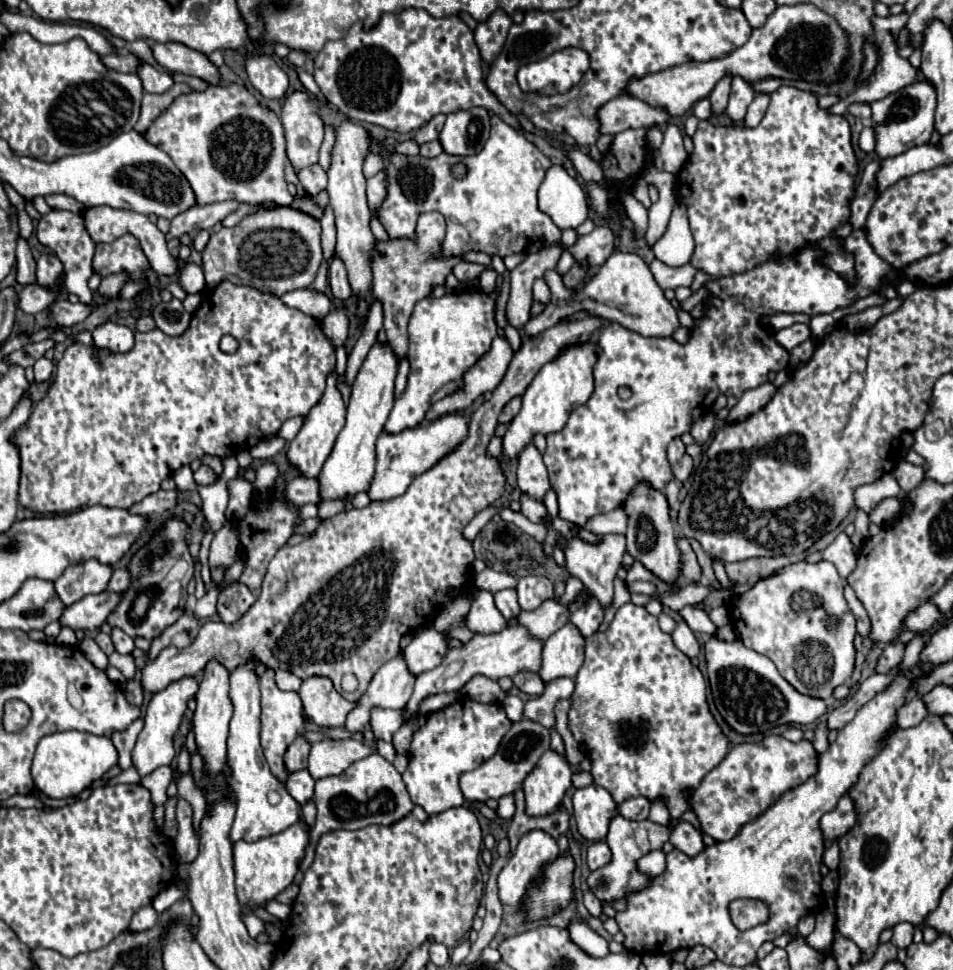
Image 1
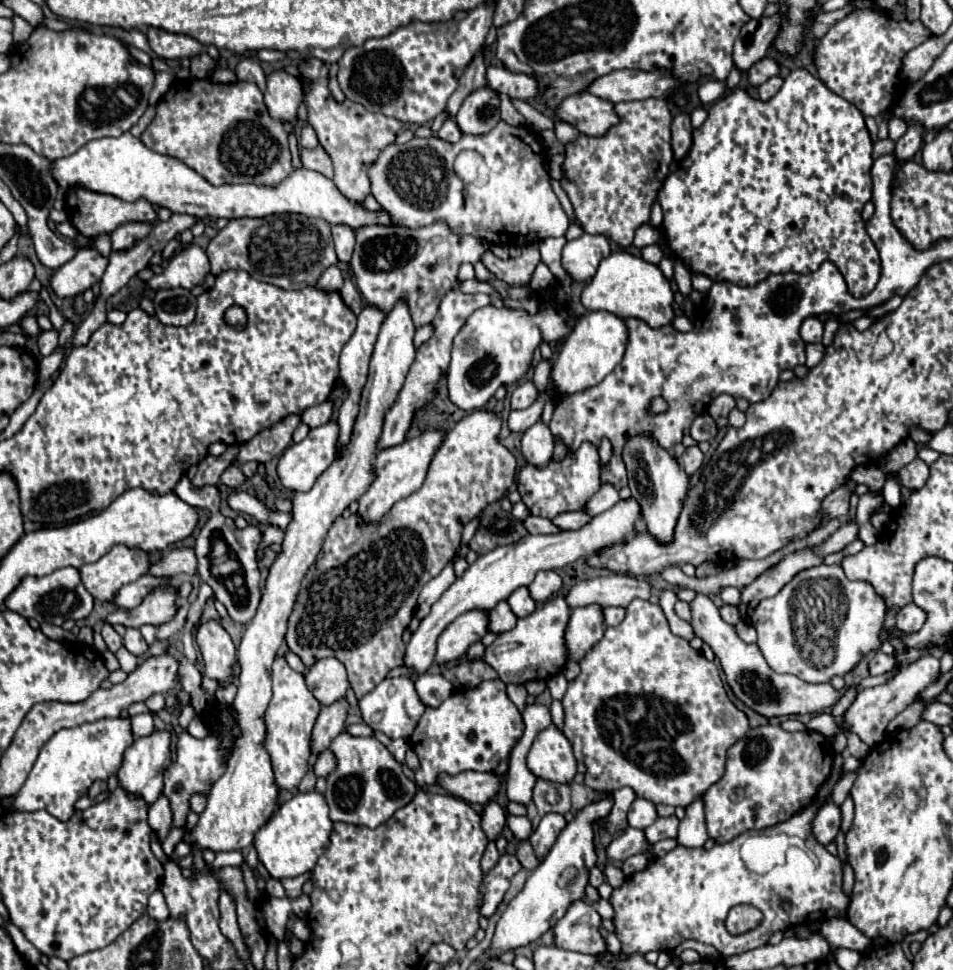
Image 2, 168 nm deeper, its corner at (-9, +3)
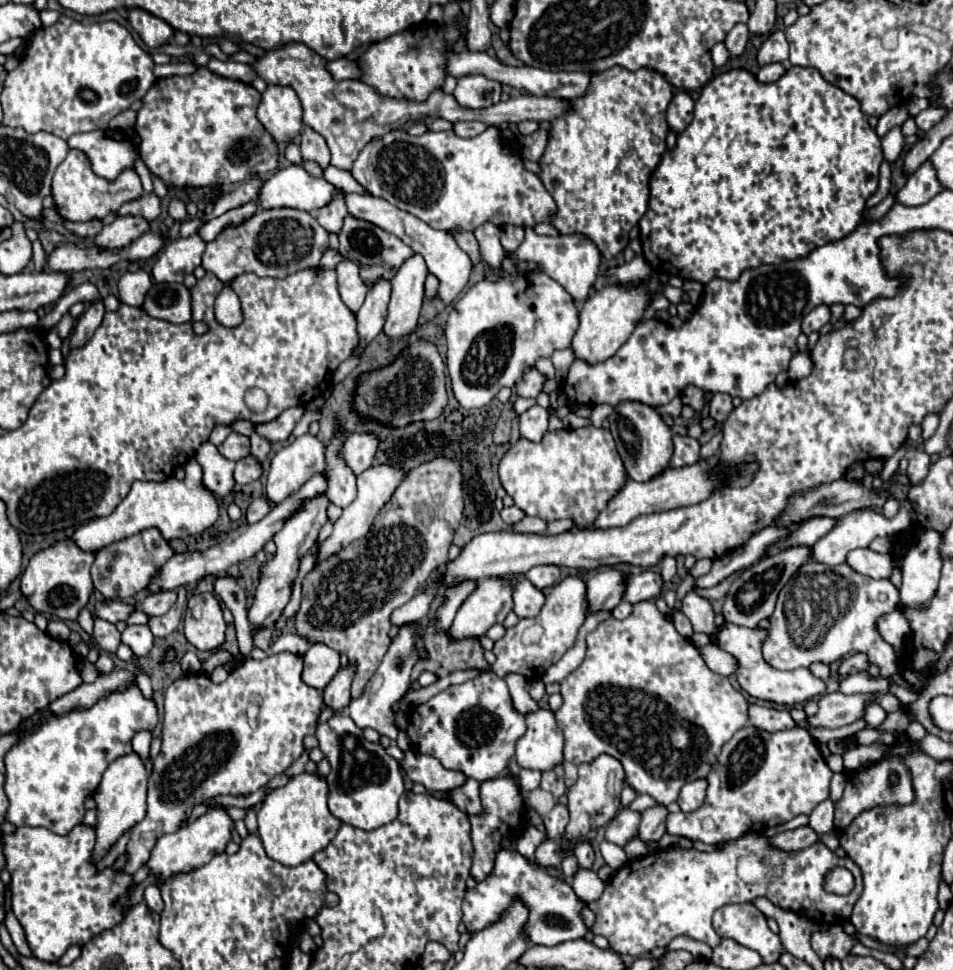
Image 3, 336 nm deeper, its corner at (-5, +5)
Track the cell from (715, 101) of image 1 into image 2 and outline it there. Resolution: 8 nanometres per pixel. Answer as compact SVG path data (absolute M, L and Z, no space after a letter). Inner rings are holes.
M761 16L761 20L751 18L735 40L735 66L739 66L739 70L749 70L755 62L759 62L767 54L767 48L771 46L779 28L781 20L777 20L777 16Z

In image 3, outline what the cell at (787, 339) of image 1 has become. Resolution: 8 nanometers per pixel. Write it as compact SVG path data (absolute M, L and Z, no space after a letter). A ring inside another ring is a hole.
M817 306L815 310L811 310L805 318L803 318L803 324L801 324L801 332L803 334L811 334L811 332L815 332L815 330L821 330L827 322L829 322L829 318L831 318L831 312L829 312L829 308L827 306Z

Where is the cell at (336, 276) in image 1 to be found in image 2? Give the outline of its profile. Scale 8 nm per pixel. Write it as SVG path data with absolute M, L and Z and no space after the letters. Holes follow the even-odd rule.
M345 224L331 226L331 232L333 232L337 258L343 260L343 262L349 262L351 254L353 254L353 246L355 246L355 232Z

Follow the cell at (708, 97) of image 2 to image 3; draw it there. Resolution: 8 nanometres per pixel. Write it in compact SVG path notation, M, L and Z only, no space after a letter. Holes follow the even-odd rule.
M719 42L717 46L713 46L711 54L713 54L713 64L715 64L717 68L723 68L723 66L727 64L727 60L729 60L729 52L727 52L727 48L725 48L723 42Z

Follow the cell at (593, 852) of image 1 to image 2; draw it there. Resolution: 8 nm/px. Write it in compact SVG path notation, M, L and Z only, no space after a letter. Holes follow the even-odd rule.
M627 828L607 848L609 860L621 860L621 862L627 860L629 856L645 854L645 852L651 852L651 844L645 840L645 832L637 828Z

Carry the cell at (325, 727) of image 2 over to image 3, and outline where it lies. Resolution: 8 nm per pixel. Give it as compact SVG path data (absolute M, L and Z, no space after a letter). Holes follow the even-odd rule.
M341 668L335 678L325 686L323 690L323 700L325 700L325 706L335 710L335 712L343 712L349 702L351 702L351 694L349 694L349 688L351 688L351 680L353 680L353 668Z

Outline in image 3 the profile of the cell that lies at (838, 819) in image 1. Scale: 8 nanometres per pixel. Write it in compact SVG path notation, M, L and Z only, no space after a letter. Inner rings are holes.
M799 826L795 830L787 830L773 836L769 842L773 842L773 846L781 850L803 850L815 844L817 840L819 840L819 834L811 826Z

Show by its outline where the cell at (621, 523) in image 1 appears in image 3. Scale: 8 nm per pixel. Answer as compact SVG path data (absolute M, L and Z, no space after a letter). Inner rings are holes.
M525 516L517 526L513 526L513 530L523 532L523 534L527 534L527 532L543 534L543 532L545 532L545 526L547 526L547 522L545 522L545 520L537 518L537 516Z

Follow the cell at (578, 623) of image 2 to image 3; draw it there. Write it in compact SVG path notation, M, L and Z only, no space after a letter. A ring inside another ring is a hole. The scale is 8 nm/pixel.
M605 570L587 580L587 614L613 610L613 606L621 602L621 594L625 592L621 578L621 572Z

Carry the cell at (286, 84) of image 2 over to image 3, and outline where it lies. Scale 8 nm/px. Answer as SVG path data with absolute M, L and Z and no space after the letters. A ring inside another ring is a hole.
M269 84L261 96L257 118L277 142L291 142L301 130L299 96L291 86Z

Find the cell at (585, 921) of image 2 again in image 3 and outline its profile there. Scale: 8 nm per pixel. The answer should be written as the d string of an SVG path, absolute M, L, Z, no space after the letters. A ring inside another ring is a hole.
M499 850L495 856L493 872L485 880L481 880L473 890L467 890L463 900L463 922L467 924L467 930L473 934L497 922L497 918L505 910L505 906L509 906L513 896L521 896L523 902L529 906L529 922L525 926L525 934L533 944L557 946L567 940L585 938L587 926L581 916L581 910L587 904L577 898L569 884L551 878L539 866L531 866L515 850Z

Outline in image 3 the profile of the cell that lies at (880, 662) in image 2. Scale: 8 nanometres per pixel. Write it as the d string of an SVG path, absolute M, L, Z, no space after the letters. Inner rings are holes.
M853 654L841 664L839 672L841 672L841 676L847 676L847 674L869 670L869 666L871 666L871 662L869 662L869 658L865 654Z

